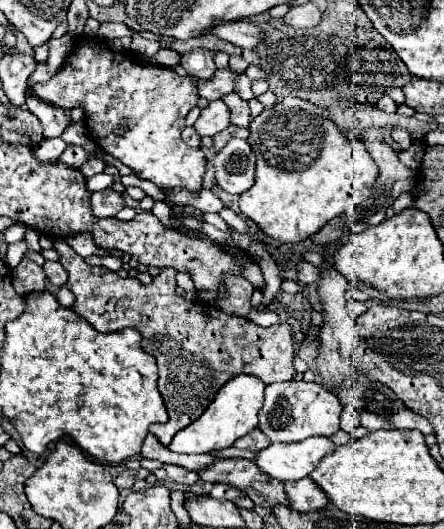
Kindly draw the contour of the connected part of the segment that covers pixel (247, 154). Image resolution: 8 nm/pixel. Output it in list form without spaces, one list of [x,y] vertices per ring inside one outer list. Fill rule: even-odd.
[[[230,139],[228,145],[214,157],[218,185],[230,193],[240,195],[254,185],[256,157],[244,139]]]

